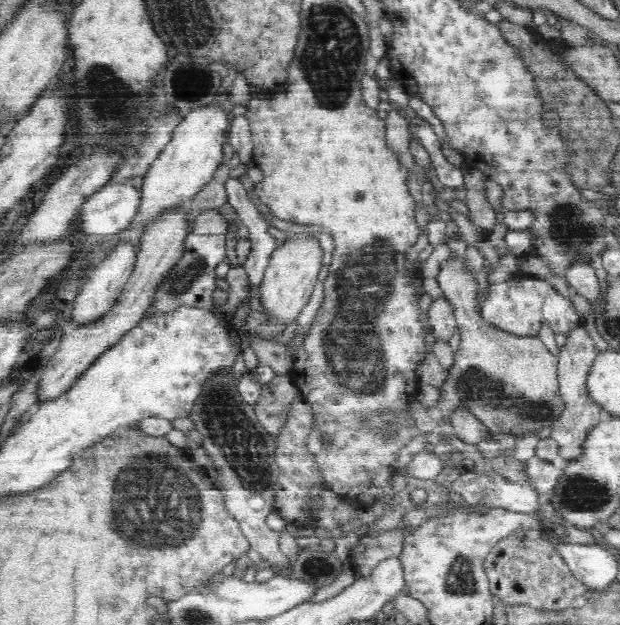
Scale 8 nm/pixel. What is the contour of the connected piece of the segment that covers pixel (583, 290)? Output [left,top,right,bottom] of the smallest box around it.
[562,261,602,304]

